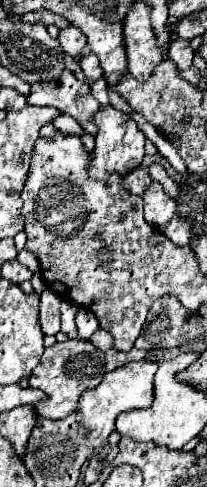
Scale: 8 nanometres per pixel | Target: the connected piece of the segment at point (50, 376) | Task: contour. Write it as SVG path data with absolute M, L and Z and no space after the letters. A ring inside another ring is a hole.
M69 339L65 343L55 343L53 347L45 349L41 363L29 377L29 387L41 389L49 395L47 405L39 405L39 409L35 411L47 419L65 419L79 405L79 395L87 387L99 385L103 375L105 375L105 353L97 349L91 341Z

